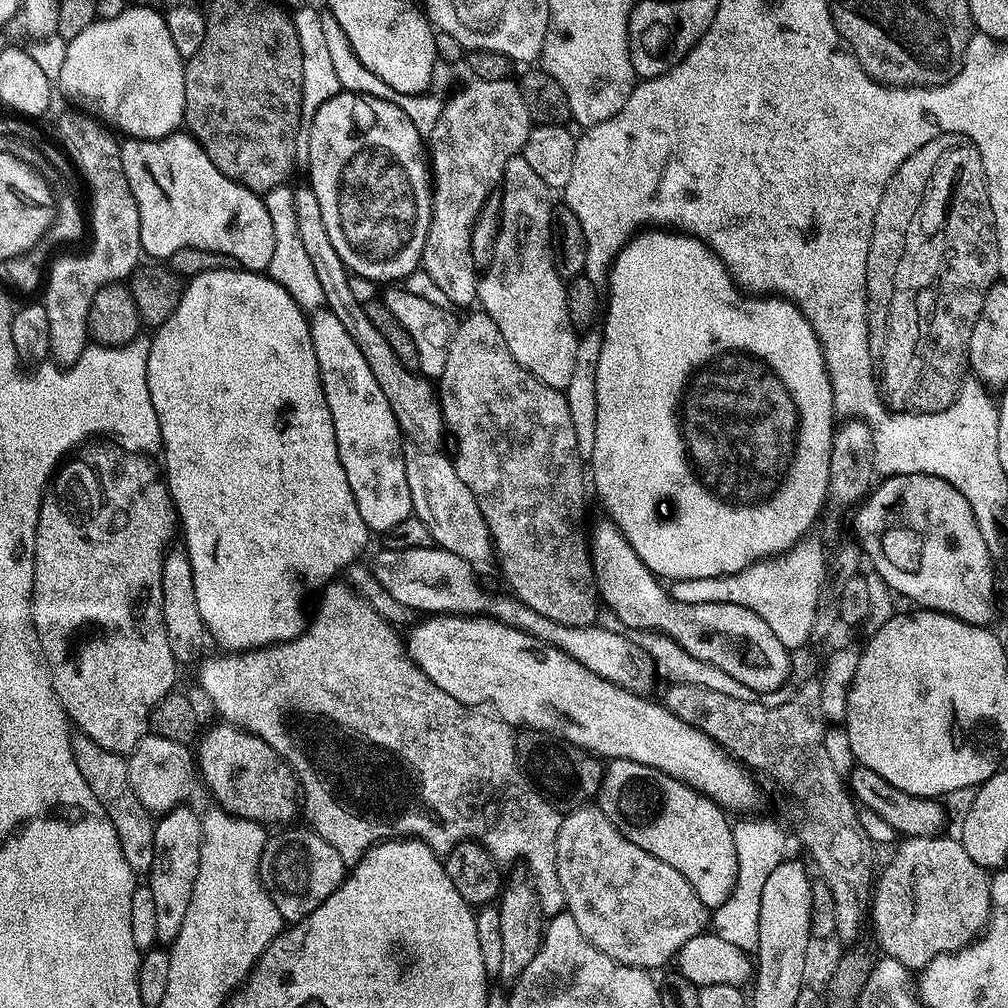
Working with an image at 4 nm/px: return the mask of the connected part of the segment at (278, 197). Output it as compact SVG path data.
M287 183L279 184L274 190L263 193L262 199L270 214L270 222L274 226L274 258L270 258L267 275L274 282L278 282L278 286L282 286L282 290L286 290L290 298L294 298L294 302L305 314L321 311L325 307L322 286L318 283L314 266L302 246L302 238L298 238L298 222L294 219L292 188Z

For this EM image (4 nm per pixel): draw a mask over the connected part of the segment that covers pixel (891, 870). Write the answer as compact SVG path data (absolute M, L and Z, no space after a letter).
M944 835L901 839L870 898L879 951L909 970L923 970L939 956L967 948L987 929L992 914L989 873L966 854L959 839Z

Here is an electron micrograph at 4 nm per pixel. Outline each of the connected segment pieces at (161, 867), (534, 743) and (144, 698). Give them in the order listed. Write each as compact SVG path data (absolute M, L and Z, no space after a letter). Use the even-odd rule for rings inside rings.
M188 806L171 808L155 821L154 862L152 863L152 871L147 873L146 886L154 894L154 919L158 926L156 938L164 946L171 946L178 938L178 932L182 929L182 922L185 921L186 910L189 909L190 898L194 892L195 879L199 876L199 854L203 842L201 821L201 817L199 815L196 817L188 809Z
M530 730L530 750L524 756L516 756L516 760L521 772L528 777L528 783L561 814L591 805L600 795L605 769L601 757L551 732Z
M123 450L115 451L116 452L108 453L81 451L79 454L76 454L81 454L81 456L73 455L71 458L65 459L63 463L61 463L58 471L53 475L44 493L44 500L40 504L38 526L36 527L36 545L34 546L34 586L32 587L32 617L34 618L36 633L40 639L40 645L44 651L44 661L48 663L48 671L52 674L54 694L58 698L62 710L68 715L69 721L74 725L75 731L88 736L91 740L96 742L102 750L130 754L138 746L140 739L142 739L142 737L149 731L148 719L154 710L154 706L158 706L158 702L162 702L162 698L166 698L166 694L177 687L176 671L178 671L178 665L174 658L174 654L170 650L170 638L166 638L166 622L162 618L162 562L164 561L164 553L167 552L170 547L170 541L168 541L168 539L172 536L172 524L174 528L174 509L172 506L172 497L168 495L167 483L162 479L157 465L155 468L155 466L148 461L151 459L149 459L147 455L138 452L125 452Z

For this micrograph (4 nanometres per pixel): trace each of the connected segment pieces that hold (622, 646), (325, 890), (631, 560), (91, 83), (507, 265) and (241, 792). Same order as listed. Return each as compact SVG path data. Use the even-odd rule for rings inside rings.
M433 546L418 550L394 550L385 547L370 564L373 579L380 583L382 590L390 598L402 602L402 606L412 609L416 614L451 614L454 616L479 616L487 613L493 620L501 620L511 628L521 628L546 644L554 644L563 649L586 670L598 674L603 680L609 680L619 688L626 688L637 694L648 694L654 681L654 665L651 659L641 652L632 639L620 632L611 632L603 626L574 628L550 622L542 618L530 606L513 598L511 595L488 596L488 592L476 581L473 565L467 560L458 558L458 554ZM424 612L424 613L420 613Z
M304 828L269 835L261 852L259 880L284 922L301 920L318 910L346 875L346 865L338 850L317 832Z
M601 518L593 528L591 525L590 551L599 599L607 611L618 617L625 629L667 636L669 640L682 646L684 655L724 670L735 681L742 682L742 685L757 694L778 690L778 686L789 683L789 649L781 646L774 630L770 630L770 626L766 626L766 622L762 622L762 618L758 618L754 610L737 604L691 604L676 600L671 591L645 566L642 558L634 554L634 546L626 542L615 522L607 518Z
M151 6L125 7L118 18L99 18L86 26L78 38L67 41L58 88L83 110L107 124L109 128L134 140L161 140L177 131L184 122L184 62L170 38L165 13Z
M523 154L510 158L504 167L504 178L498 185L500 196L500 233L496 236L496 245L492 248L492 261L488 269L483 269L476 286L479 307L490 318L494 318L494 326L502 332L510 354L534 378L546 382L551 388L565 389L570 386L570 378L574 375L574 358L578 333L570 322L570 314L566 310L566 281L554 270L552 257L552 210L553 201L548 201L550 189L534 169L526 162Z
M227 722L219 723L205 732L203 729L194 748L199 779L217 800L215 803L231 816L253 820L263 826L290 819L298 810L298 800L294 798L297 783L292 769L253 732Z

